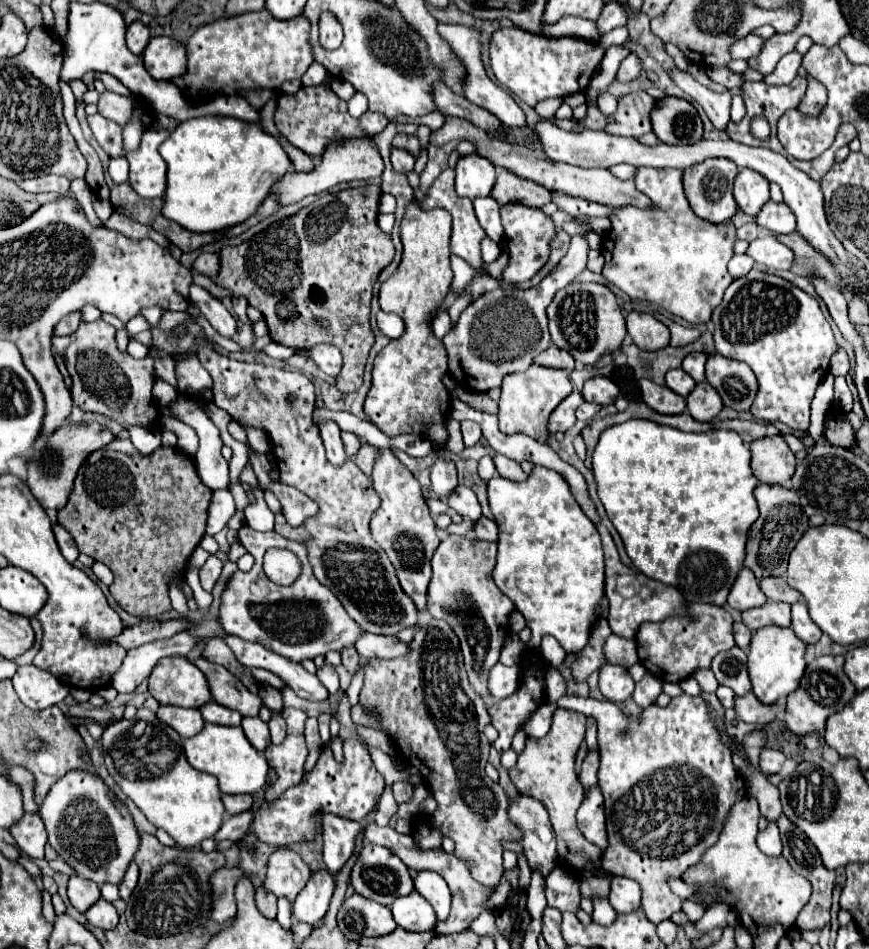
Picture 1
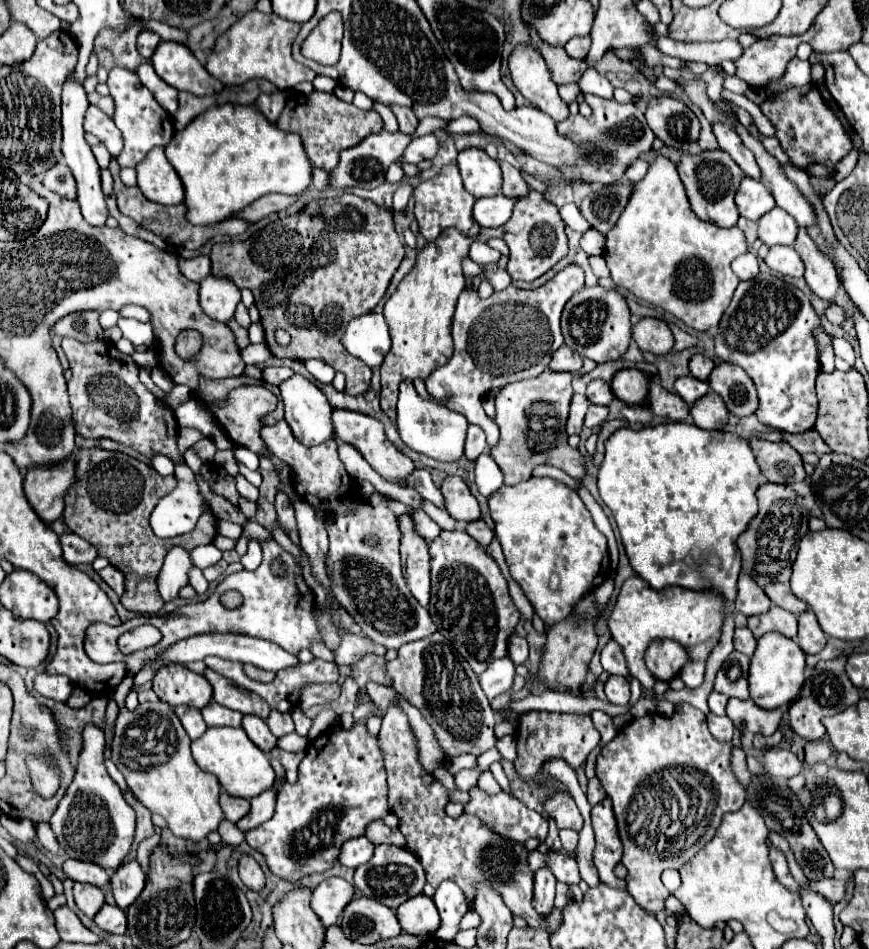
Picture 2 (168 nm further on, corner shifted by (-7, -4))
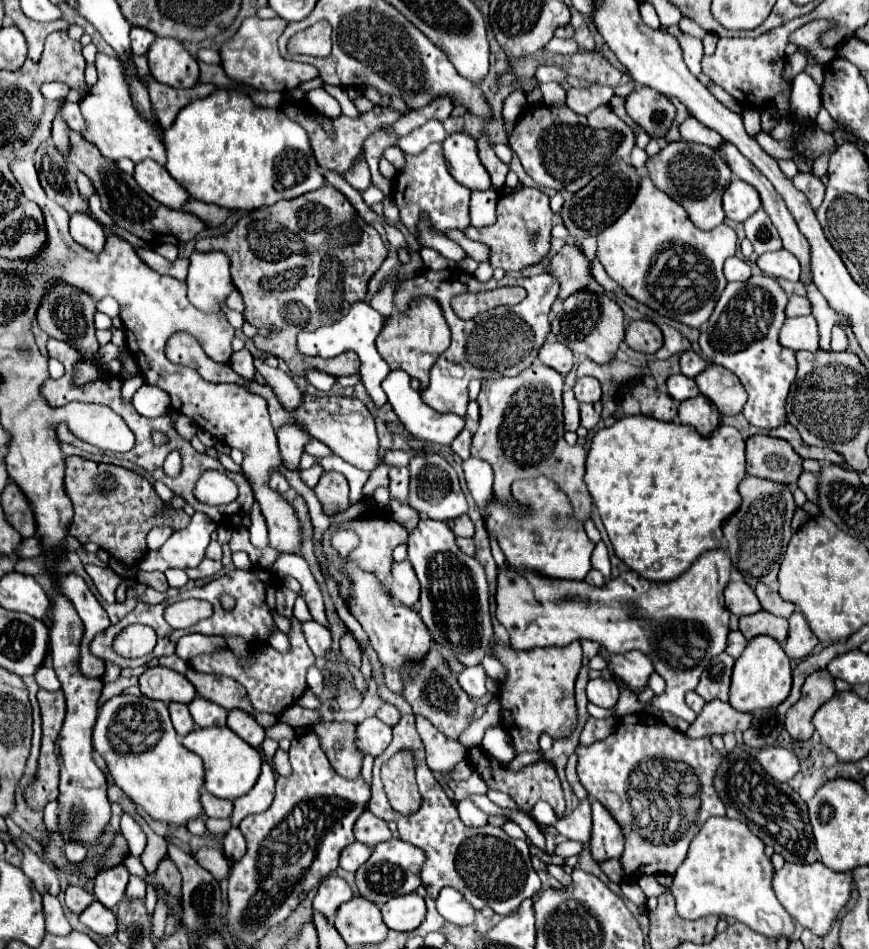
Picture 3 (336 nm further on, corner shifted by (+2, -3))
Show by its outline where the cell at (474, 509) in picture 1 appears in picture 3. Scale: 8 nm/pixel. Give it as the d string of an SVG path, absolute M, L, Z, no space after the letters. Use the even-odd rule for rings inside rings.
M437 453L415 455L409 461L409 495L407 505L417 513L425 513L429 519L449 521L463 513L467 513L467 501L459 487L459 479L455 469Z

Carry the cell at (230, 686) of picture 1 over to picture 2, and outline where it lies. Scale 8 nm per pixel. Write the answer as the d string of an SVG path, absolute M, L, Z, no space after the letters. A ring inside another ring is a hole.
M210 668L204 670L204 676L208 678L208 682L214 688L214 700L226 708L238 710L242 714L254 714L262 720L268 718L270 714L270 706L264 704L264 700L260 696L256 696L254 692L248 692L246 688L240 688L236 684L232 684L232 680L212 672Z

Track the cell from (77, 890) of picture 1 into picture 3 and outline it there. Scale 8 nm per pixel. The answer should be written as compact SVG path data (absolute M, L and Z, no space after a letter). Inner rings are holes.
M69 885L65 891L65 905L73 911L73 913L81 913L83 909L89 907L89 903L93 901L93 895L87 893L83 887L73 887Z

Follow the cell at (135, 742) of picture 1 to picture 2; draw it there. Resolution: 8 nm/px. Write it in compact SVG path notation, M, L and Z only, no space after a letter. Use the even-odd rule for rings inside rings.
M130 678L124 680L114 692L114 700L120 706L112 740L112 762L122 772L130 792L152 814L160 814L174 836L200 842L210 832L218 830L222 822L222 808L218 804L220 784L216 776L198 768L190 754L190 738L176 720L174 708L166 702L144 702L134 712L126 710L124 694L130 690Z

